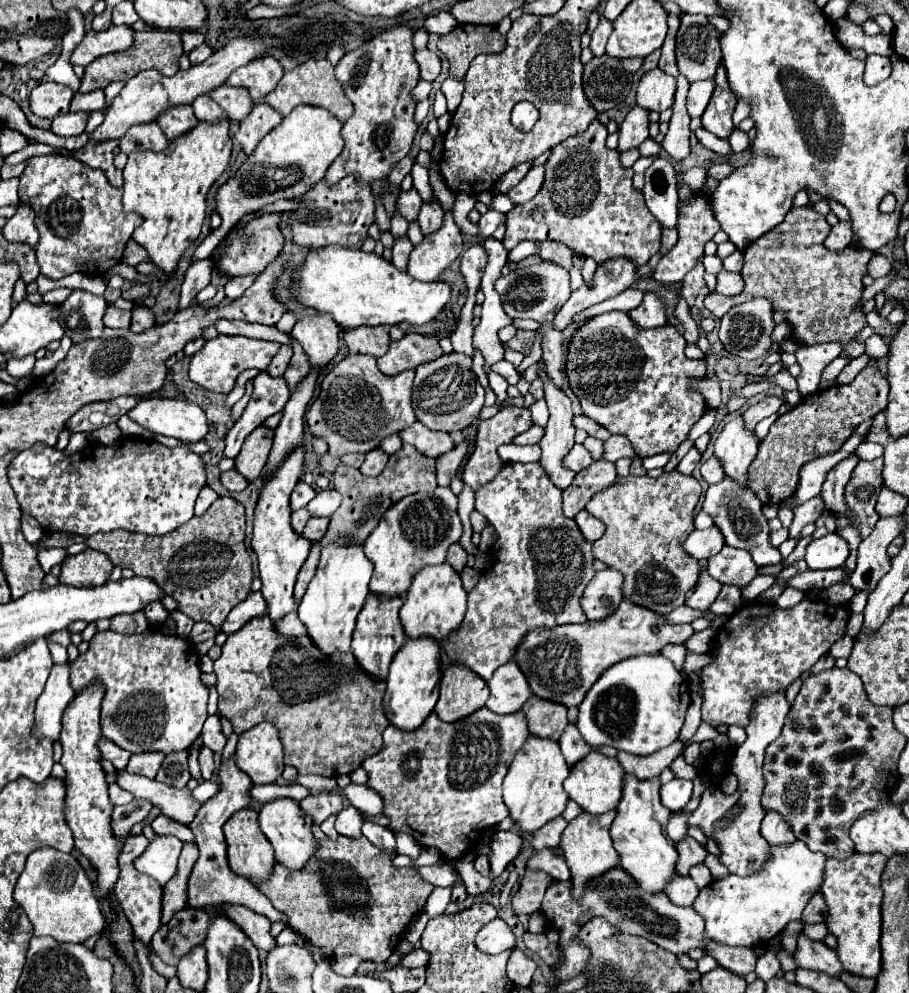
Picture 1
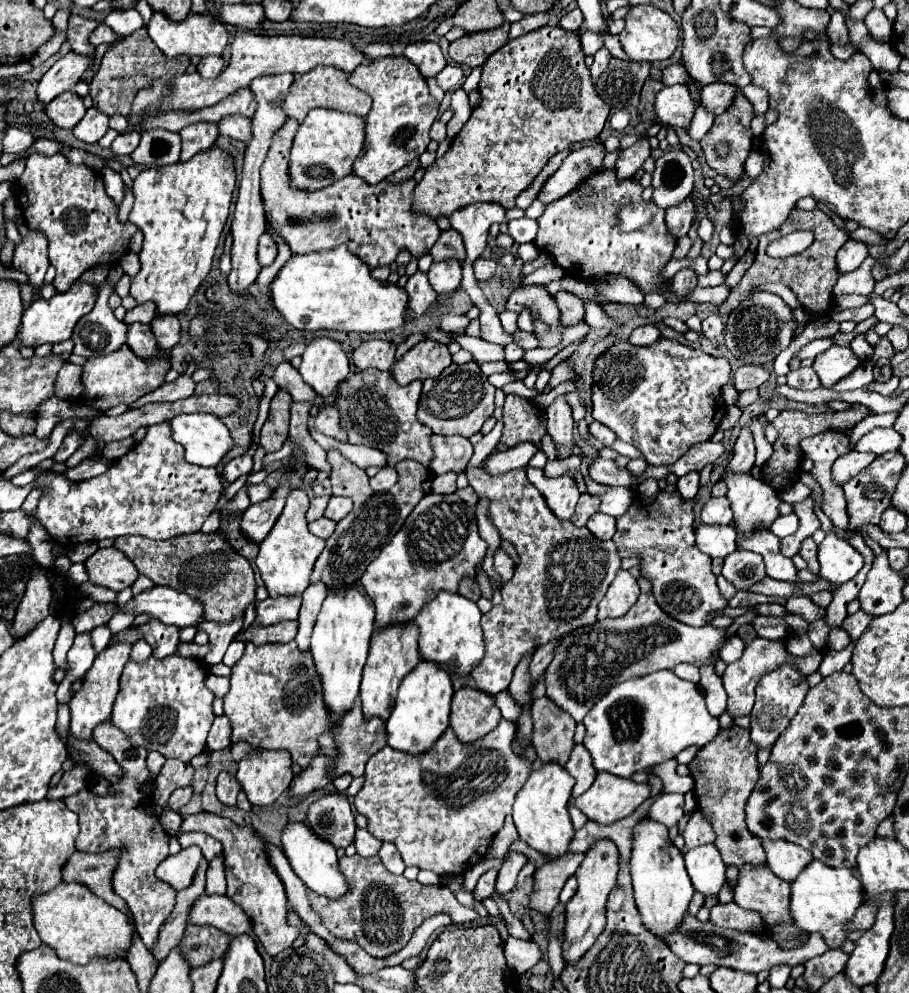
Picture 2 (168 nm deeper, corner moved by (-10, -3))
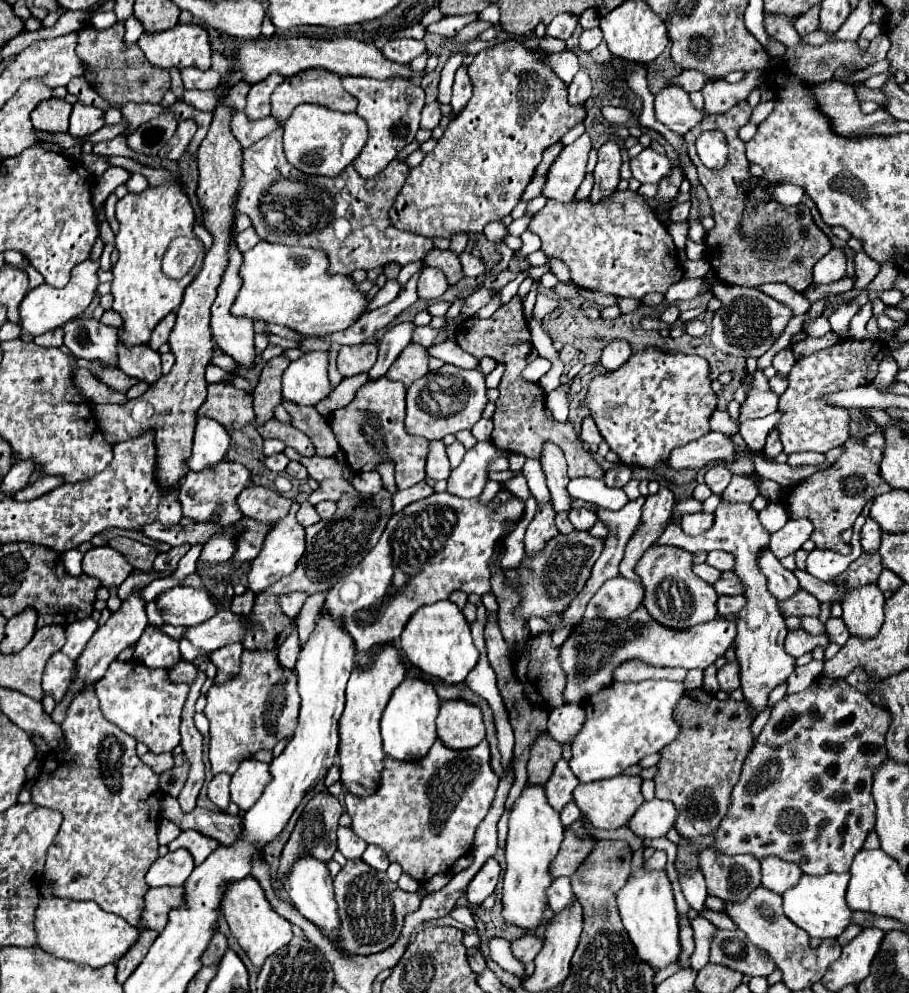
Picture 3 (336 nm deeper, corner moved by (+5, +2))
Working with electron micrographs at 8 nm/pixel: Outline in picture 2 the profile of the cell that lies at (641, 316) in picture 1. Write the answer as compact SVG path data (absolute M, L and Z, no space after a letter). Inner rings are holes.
M654 324L638 326L638 328L634 328L632 334L630 334L630 342L636 344L636 346L648 346L648 344L654 344L658 338L660 338L660 330L658 330Z

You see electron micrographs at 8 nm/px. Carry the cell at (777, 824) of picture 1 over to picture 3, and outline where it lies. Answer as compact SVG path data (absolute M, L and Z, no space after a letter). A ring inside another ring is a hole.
M767 857L763 863L761 863L761 871L763 871L763 877L761 877L761 885L777 895L783 895L789 887L793 887L797 883L797 879L801 879L803 871L795 865L795 863L787 863L783 859L777 859L777 857Z

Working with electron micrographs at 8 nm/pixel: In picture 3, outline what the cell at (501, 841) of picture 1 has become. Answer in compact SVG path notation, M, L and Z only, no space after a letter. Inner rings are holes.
M487 859L487 863L479 869L479 873L473 877L473 881L469 883L467 891L465 891L465 897L469 901L471 907L475 905L481 905L495 889L497 881L499 881L499 863L495 859Z

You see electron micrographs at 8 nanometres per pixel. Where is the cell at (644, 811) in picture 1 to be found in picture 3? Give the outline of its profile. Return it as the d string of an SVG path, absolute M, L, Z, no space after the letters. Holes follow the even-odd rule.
M639 869L637 875L631 877L617 893L617 905L619 905L621 921L641 961L649 963L655 971L661 971L667 965L679 961L681 955L679 921L677 921L671 881L665 871Z

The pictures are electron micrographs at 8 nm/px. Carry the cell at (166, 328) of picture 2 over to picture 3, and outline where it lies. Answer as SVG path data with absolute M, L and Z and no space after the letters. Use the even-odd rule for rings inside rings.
M169 313L169 315L167 315L167 317L165 317L165 319L163 319L155 329L153 329L151 343L149 343L149 347L151 347L153 351L157 351L163 343L167 343L173 325L175 325L175 313Z

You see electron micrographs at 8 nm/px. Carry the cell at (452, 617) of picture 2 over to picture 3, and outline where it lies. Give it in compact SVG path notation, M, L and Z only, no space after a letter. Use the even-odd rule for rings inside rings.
M437 601L413 613L413 617L403 629L399 647L415 667L419 667L423 673L443 679L445 683L465 681L465 677L477 665L479 659L479 651L471 639L469 623L465 621L461 609L451 601Z

